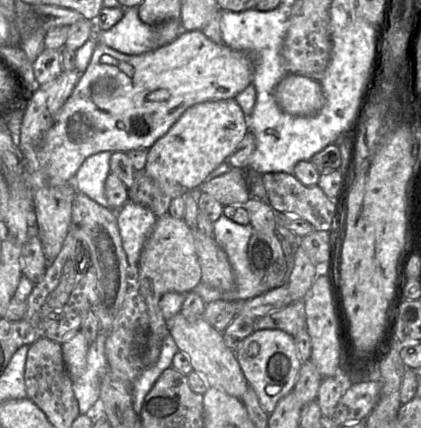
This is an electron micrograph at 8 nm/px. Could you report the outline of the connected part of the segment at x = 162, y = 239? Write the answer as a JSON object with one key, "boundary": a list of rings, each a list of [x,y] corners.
{"boundary":[[[167,212],[158,217],[142,249],[138,262],[137,283],[147,305],[149,334],[157,335],[162,341],[169,334],[159,301],[168,292],[188,293],[201,282],[201,268],[195,249],[193,230],[184,218],[174,218]]]}

